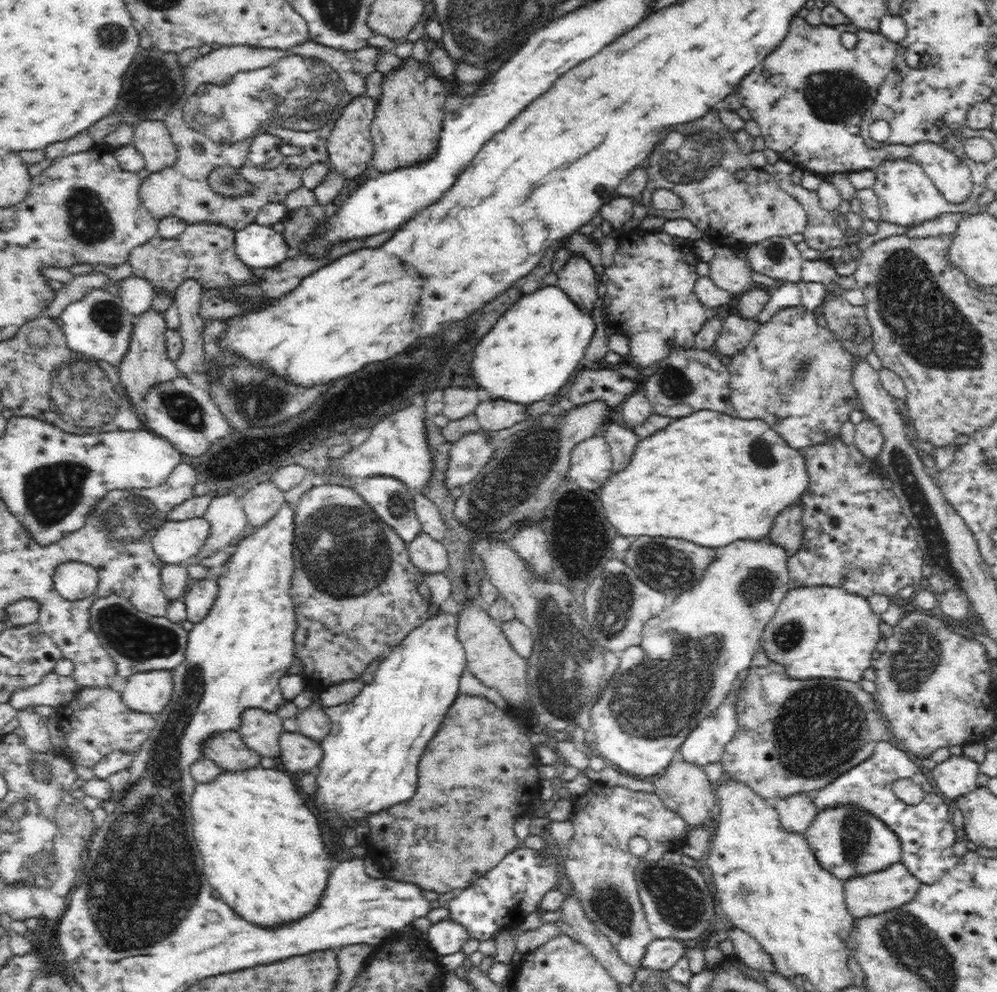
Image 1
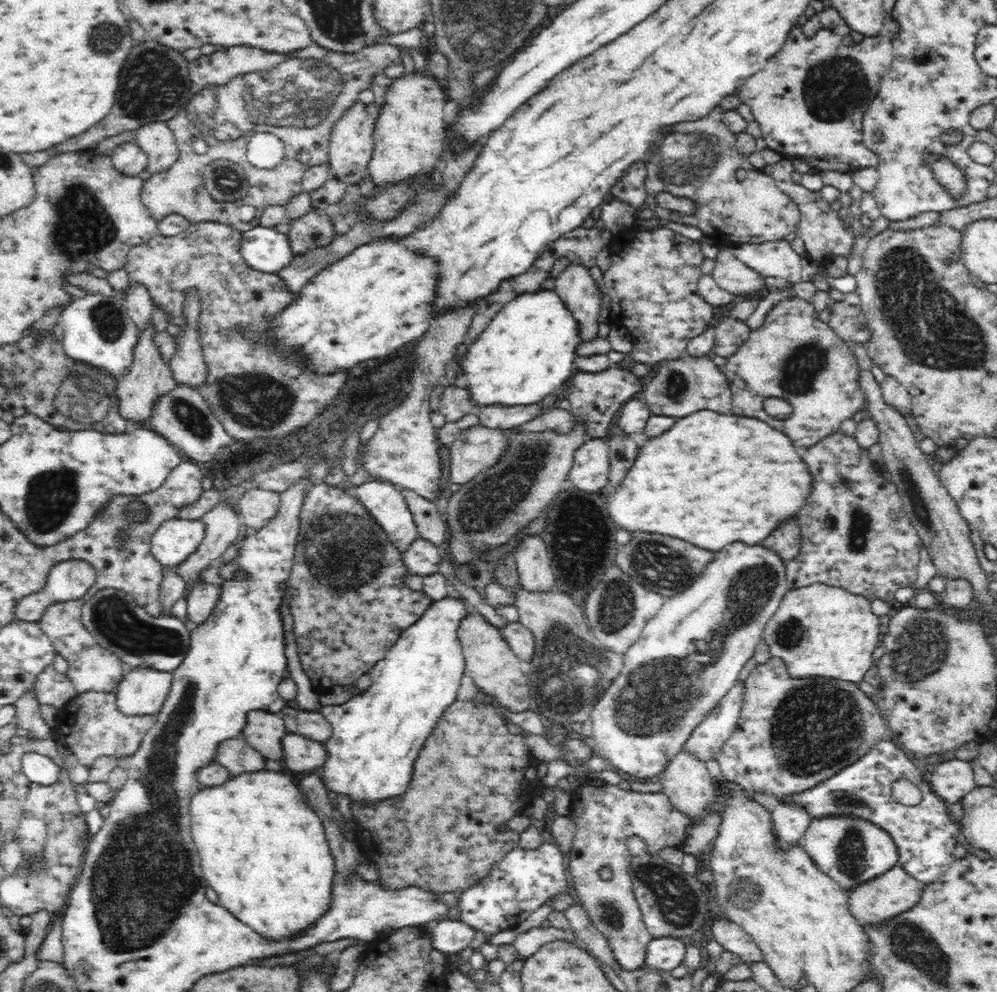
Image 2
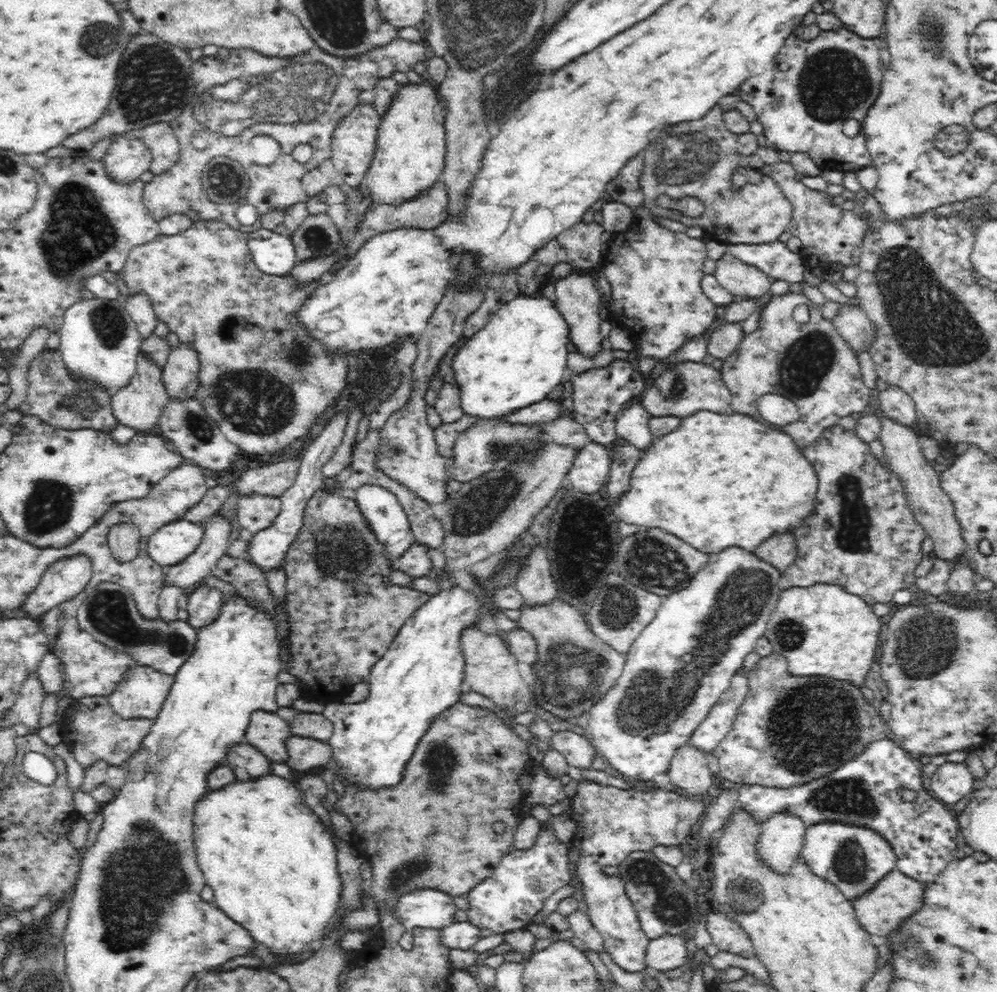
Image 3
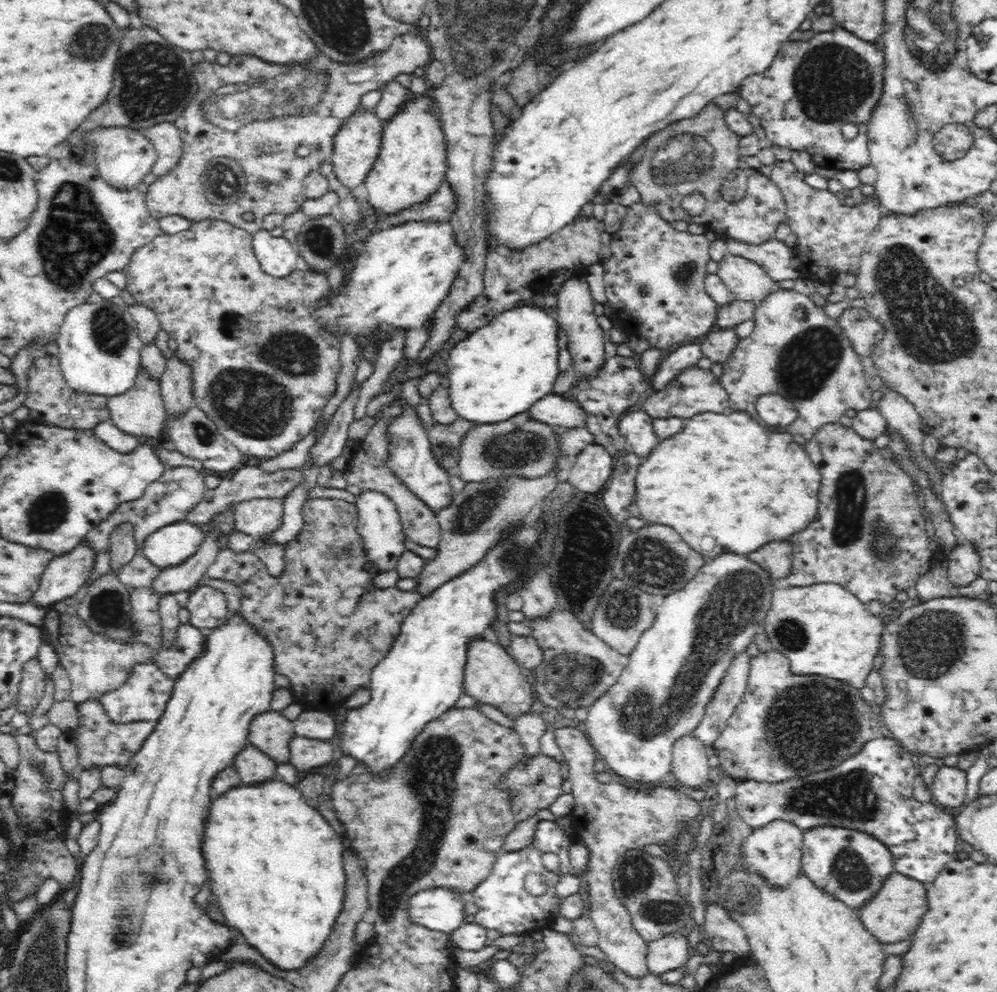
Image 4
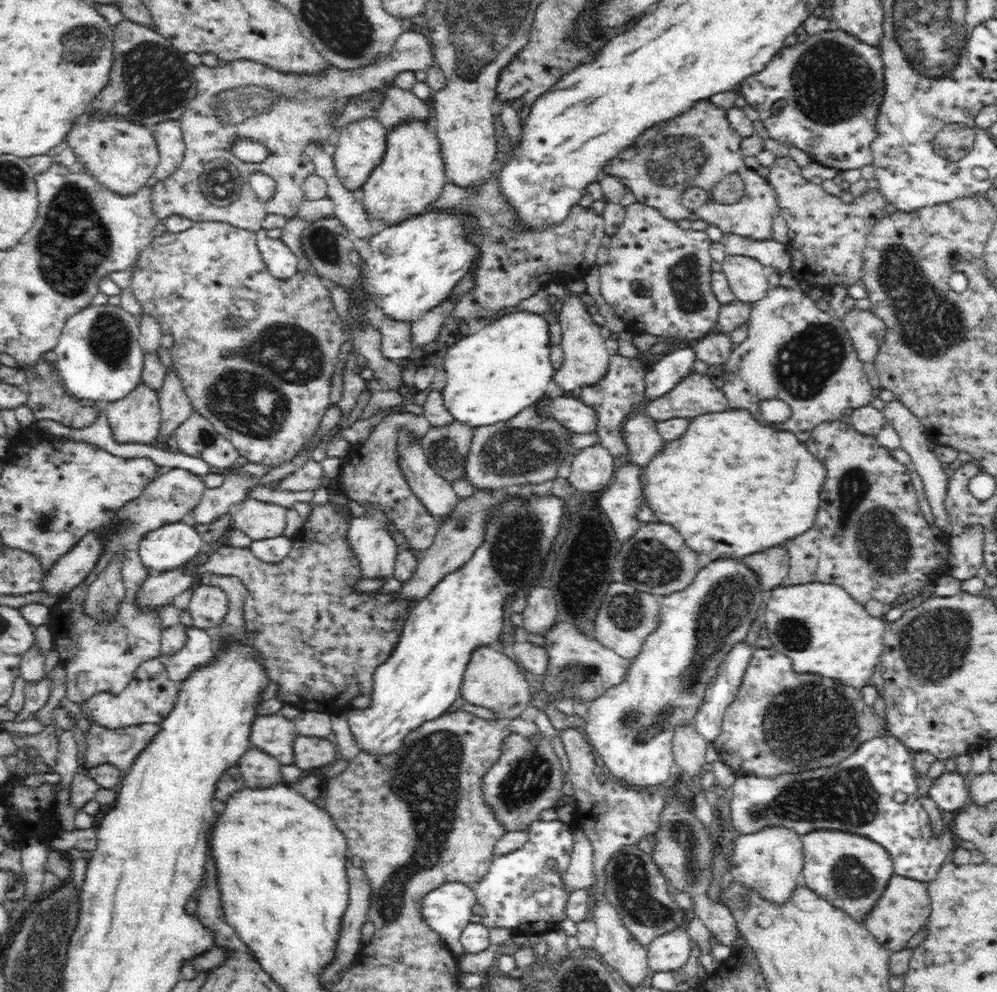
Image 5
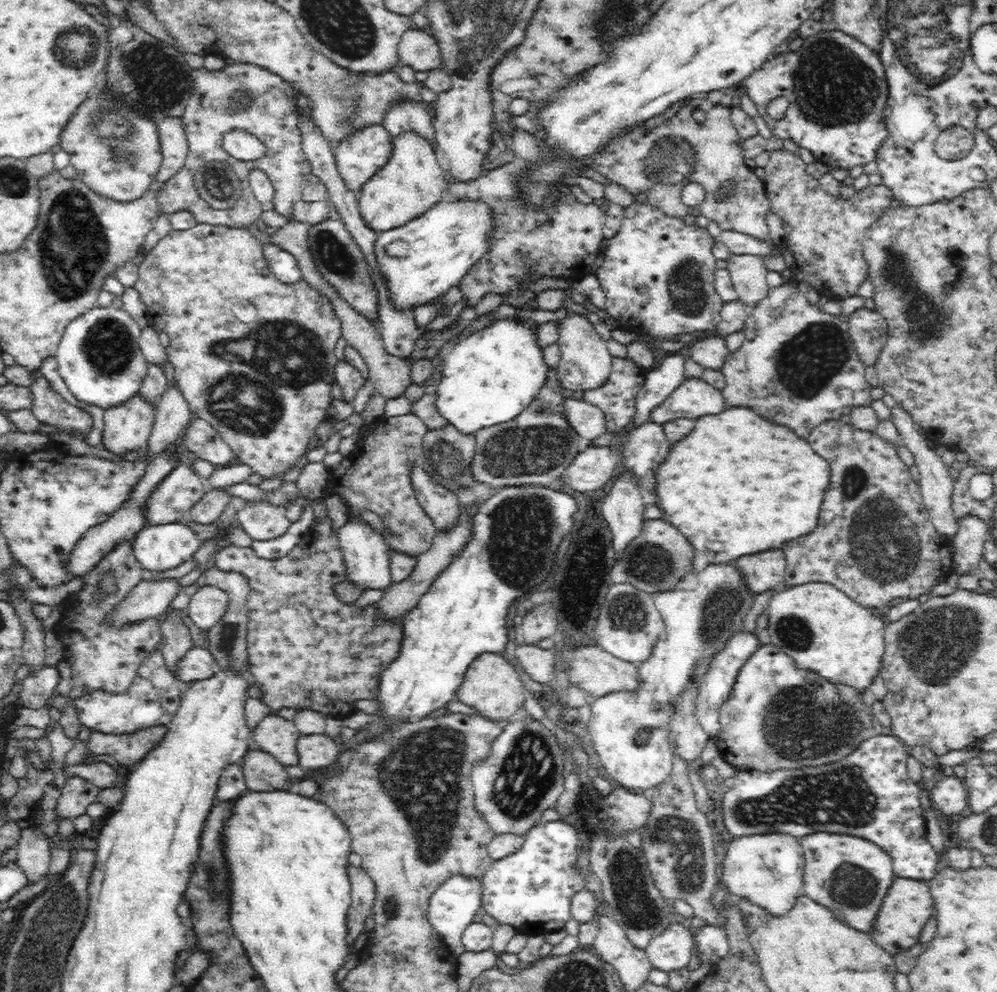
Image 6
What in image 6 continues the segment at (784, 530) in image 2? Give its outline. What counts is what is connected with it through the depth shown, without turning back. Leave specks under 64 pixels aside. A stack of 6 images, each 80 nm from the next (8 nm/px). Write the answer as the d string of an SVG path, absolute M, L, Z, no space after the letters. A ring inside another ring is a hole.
M781 548L738 557L734 564L741 569L750 589L756 594L783 585L787 570L785 554Z

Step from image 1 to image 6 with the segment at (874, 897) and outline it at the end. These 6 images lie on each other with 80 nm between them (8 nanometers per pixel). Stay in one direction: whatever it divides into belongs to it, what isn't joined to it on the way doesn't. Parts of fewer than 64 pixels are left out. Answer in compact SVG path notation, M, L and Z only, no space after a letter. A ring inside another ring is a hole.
M895 876L877 912L871 936L881 948L896 956L914 947L925 924L933 915L933 898L927 881Z

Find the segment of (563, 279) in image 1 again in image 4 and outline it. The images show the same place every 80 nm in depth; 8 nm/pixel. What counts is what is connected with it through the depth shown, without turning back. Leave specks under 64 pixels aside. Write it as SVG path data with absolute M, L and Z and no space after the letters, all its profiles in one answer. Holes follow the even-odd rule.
M570 277L562 283L556 292L557 306L555 315L558 322L567 336L567 350L572 356L572 376L566 371L560 374L556 380L555 387L558 392L566 392L578 379L586 379L591 377L596 369L599 369L606 360L604 353L604 331L598 325L598 316L594 313L594 306L598 304L590 294L590 286L586 282L586 277Z

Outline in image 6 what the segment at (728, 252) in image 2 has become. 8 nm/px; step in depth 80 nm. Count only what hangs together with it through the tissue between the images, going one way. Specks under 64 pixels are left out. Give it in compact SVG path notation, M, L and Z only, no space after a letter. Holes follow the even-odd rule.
M736 254L725 261L725 269L740 301L753 307L768 294L770 287L766 283L766 274L769 269L764 259L751 254Z

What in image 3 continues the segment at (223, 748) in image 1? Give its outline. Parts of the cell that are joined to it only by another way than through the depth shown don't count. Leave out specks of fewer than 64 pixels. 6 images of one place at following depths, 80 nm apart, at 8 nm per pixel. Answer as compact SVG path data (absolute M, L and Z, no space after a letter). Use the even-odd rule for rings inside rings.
M245 741L227 746L223 760L224 764L233 770L238 781L256 778L260 774L271 772L269 758Z

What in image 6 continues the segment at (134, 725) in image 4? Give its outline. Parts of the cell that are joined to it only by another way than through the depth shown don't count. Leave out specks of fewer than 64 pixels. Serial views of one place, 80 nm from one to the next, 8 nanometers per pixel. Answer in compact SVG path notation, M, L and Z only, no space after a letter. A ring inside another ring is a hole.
M148 726L129 733L108 734L104 731L92 731L88 740L89 754L110 756L122 768L132 766L138 762L166 732L165 726Z

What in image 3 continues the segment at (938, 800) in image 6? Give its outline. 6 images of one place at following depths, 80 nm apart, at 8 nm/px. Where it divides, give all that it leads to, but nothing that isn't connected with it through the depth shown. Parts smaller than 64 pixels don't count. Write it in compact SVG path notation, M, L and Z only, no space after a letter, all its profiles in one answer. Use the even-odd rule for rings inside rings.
M946 761L928 777L927 787L938 800L953 805L974 790L972 776L966 763Z

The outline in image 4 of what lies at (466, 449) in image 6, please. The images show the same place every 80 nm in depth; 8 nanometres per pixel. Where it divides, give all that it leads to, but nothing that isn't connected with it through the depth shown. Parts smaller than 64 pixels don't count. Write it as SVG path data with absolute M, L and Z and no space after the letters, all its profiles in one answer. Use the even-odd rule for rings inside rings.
M460 417L456 422L447 425L437 422L434 426L428 426L433 454L445 470L457 467L460 442L474 425L474 421Z

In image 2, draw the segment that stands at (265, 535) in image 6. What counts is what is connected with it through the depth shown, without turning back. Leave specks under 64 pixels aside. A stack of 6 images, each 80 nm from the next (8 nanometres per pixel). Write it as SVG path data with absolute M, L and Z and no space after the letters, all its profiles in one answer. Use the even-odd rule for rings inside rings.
M247 485L238 502L241 521L247 527L261 529L278 513L282 502L279 492Z

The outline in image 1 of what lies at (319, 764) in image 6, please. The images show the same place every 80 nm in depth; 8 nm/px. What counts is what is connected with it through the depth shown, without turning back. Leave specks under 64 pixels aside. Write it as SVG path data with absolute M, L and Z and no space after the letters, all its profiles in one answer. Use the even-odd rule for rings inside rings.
M282 731L279 738L280 752L278 763L282 762L284 770L290 772L308 772L318 766L323 757L323 750L318 741L302 733Z

